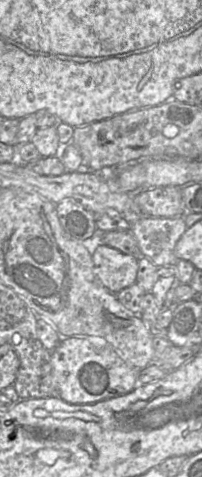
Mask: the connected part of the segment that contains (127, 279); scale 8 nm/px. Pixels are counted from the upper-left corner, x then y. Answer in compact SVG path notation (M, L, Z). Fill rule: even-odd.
M100 245L92 254L94 272L113 294L136 283L138 259L117 249Z

